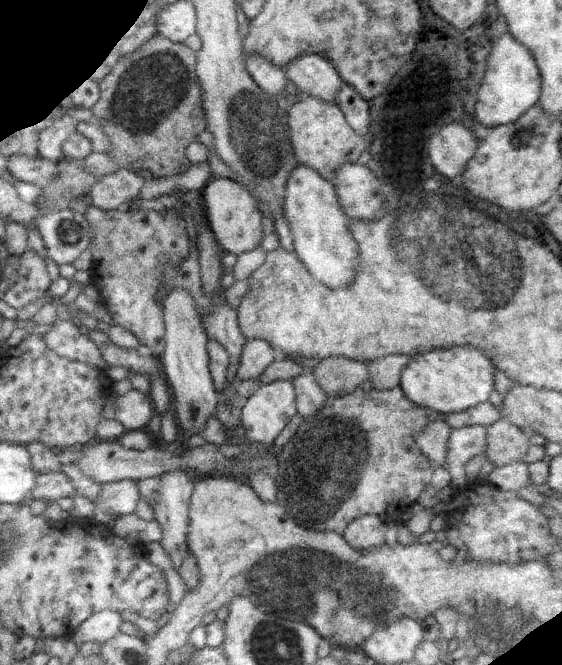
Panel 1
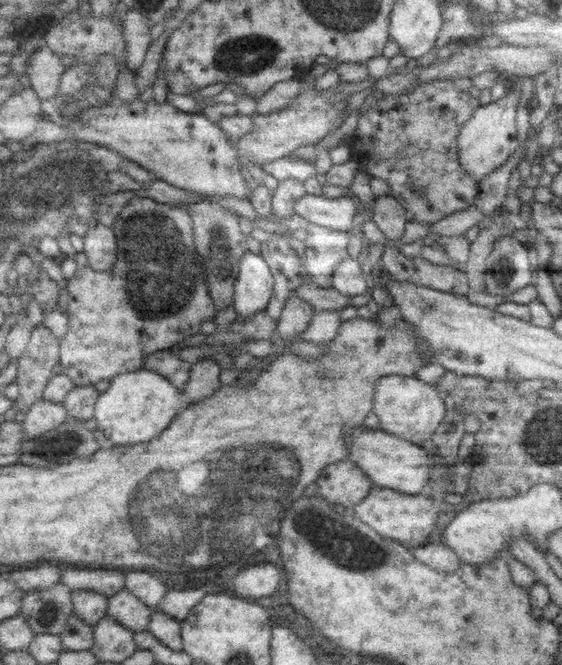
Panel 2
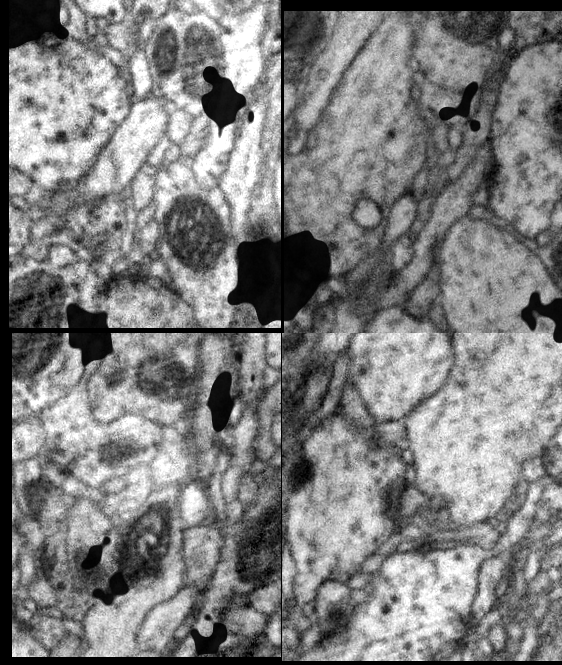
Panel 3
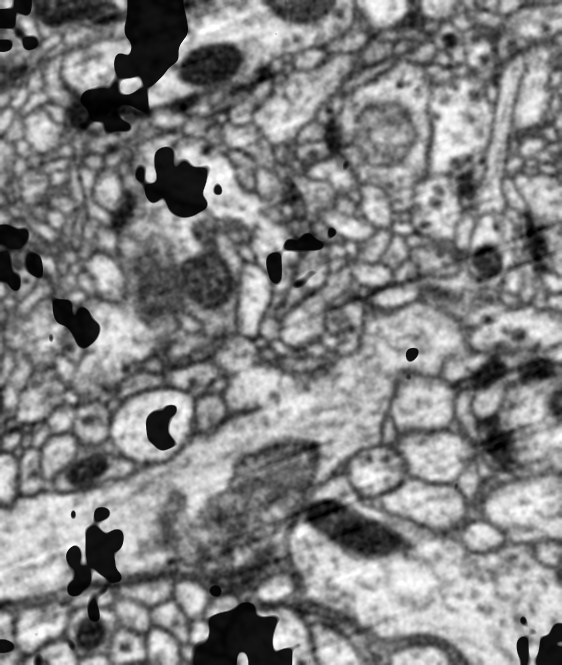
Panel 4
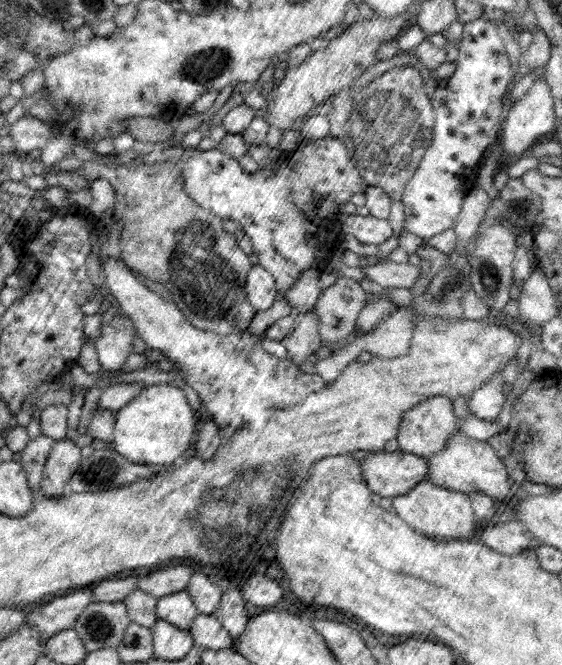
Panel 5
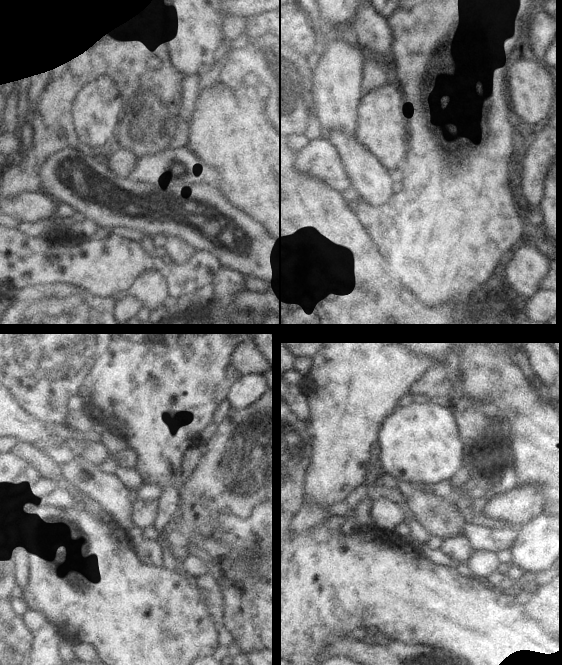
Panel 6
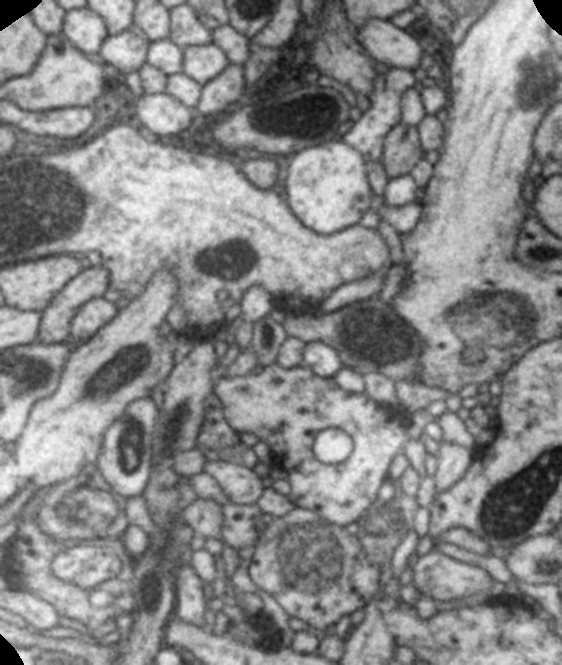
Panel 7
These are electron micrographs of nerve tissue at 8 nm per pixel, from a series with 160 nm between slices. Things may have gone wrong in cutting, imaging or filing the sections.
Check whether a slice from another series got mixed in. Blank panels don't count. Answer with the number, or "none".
3

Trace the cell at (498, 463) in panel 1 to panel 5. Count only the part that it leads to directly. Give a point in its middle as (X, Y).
(62, 461)

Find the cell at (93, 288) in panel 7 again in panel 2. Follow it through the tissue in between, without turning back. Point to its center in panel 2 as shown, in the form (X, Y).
(343, 485)

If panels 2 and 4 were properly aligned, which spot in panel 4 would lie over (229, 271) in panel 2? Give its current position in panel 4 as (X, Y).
(222, 278)

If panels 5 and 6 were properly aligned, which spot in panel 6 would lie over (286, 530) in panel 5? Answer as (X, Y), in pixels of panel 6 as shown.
(462, 265)

